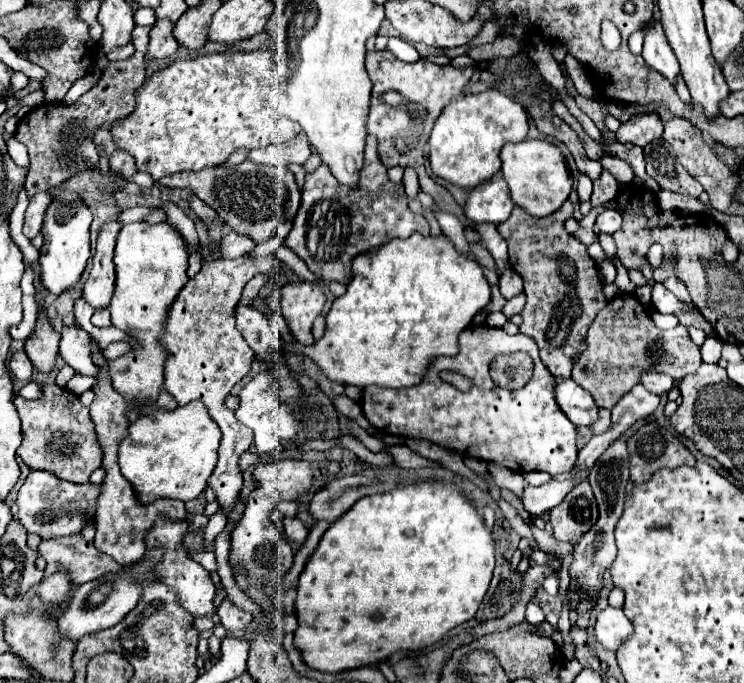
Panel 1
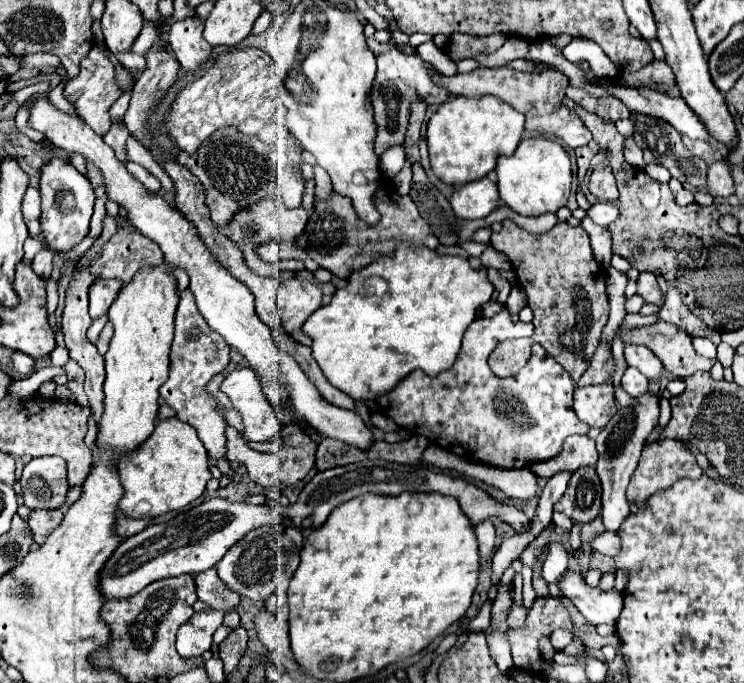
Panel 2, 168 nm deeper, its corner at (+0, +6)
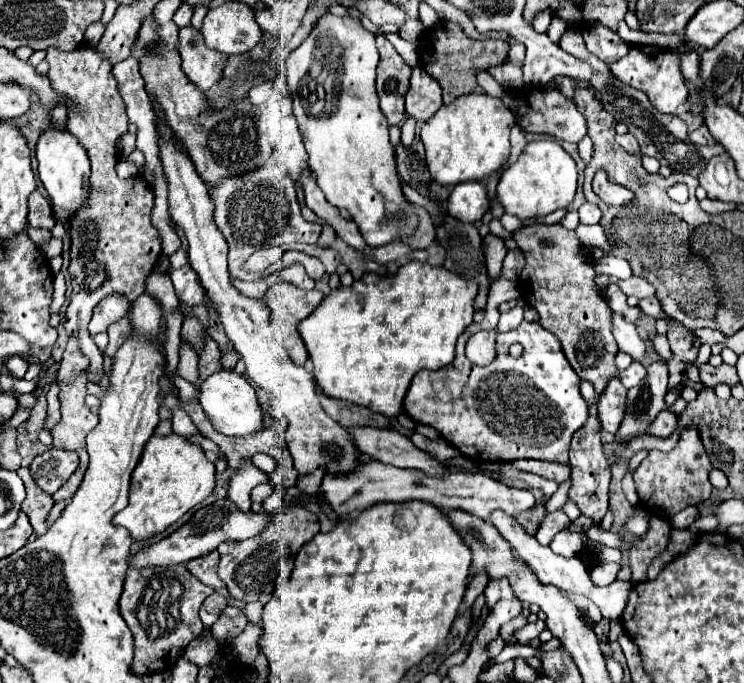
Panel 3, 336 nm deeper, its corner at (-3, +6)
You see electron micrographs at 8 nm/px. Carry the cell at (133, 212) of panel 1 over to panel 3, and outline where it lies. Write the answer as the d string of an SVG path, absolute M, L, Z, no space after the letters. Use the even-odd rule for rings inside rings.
M51 237L48 241L46 241L41 251L45 254L45 257L51 259L55 256L59 256L62 254L63 242L60 239Z

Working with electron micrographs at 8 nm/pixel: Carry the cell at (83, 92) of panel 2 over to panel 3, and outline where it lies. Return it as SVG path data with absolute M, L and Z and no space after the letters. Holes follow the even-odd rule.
M81 46L73 52L63 52L57 48L47 50L49 80L51 88L69 98L67 128L77 136L79 144L87 150L91 160L89 176L89 196L87 202L69 218L71 236L71 302L65 312L65 328L69 334L77 334L81 340L81 352L91 360L91 372L103 372L103 356L87 332L93 308L107 296L119 294L131 302L145 292L145 278L155 268L161 256L159 230L151 224L153 210L153 190L139 178L131 176L121 180L115 172L119 162L117 138L127 132L129 118L125 114L123 100L111 78L111 64L103 62L95 48Z

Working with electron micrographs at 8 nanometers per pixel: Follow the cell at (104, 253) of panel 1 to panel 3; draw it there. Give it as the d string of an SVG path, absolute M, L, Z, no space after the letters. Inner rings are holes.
M111 296L105 298L93 312L95 316L89 322L89 334L99 334L105 332L113 322L121 320L123 316L129 314L129 302L127 298L119 298L119 296Z

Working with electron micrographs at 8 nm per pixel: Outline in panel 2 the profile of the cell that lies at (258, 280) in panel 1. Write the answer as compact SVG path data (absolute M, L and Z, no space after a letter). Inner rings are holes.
M276 194L276 198L266 198L264 202L258 202L256 206L242 210L242 214L236 214L236 218L226 228L222 228L222 232L238 244L238 248L244 252L244 260L246 260L248 268L254 274L272 278L272 276L276 276L278 270L270 270L270 264L262 264L262 260L256 256L256 246L260 246L262 242L268 242L268 240L278 240L282 236L280 228L284 228L284 238L286 238L286 232L290 232L290 238L296 238L296 234L300 234L300 230L304 230L306 220L308 220L308 212L304 208L288 210L280 198L280 194Z

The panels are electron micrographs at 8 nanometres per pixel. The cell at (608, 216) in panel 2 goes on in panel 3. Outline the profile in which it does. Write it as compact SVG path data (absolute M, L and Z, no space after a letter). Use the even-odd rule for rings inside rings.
M585 202L585 204L579 208L579 222L581 222L581 224L597 224L599 218L601 218L601 210L599 210L595 204Z

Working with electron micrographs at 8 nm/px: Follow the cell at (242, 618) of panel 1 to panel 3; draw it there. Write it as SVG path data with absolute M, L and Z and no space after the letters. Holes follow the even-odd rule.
M211 550L205 556L199 556L199 558L189 560L185 566L187 566L187 570L197 580L201 580L203 584L211 586L213 590L219 590L219 588L223 588L223 582L217 576L217 562L219 562L219 552L217 550Z

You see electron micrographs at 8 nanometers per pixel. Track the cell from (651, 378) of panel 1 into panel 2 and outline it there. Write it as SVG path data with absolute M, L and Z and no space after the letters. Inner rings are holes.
M628 344L624 348L624 358L628 366L638 368L646 378L658 378L664 370L662 362L652 354L652 350L644 348L644 346L636 346L636 344Z

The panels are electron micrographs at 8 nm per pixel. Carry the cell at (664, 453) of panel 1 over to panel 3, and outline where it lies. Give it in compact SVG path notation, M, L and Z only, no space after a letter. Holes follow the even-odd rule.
M689 424L683 428L681 438L677 446L671 452L659 452L653 450L649 456L641 462L641 466L635 470L633 480L639 492L639 502L645 506L649 514L655 514L659 518L669 520L673 514L687 506L699 506L709 500L711 496L711 482L709 482L709 472L713 464L705 452L705 446L699 436L699 428Z

